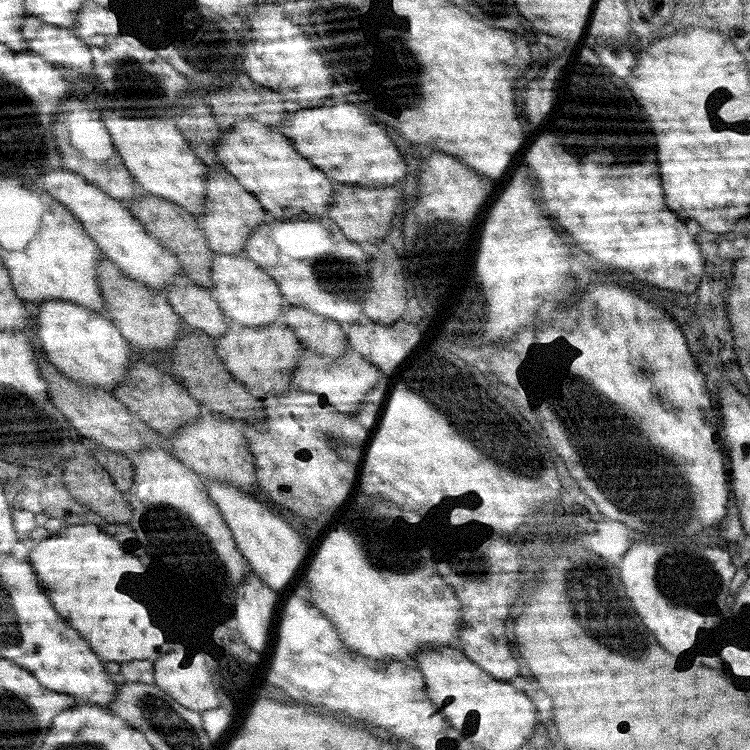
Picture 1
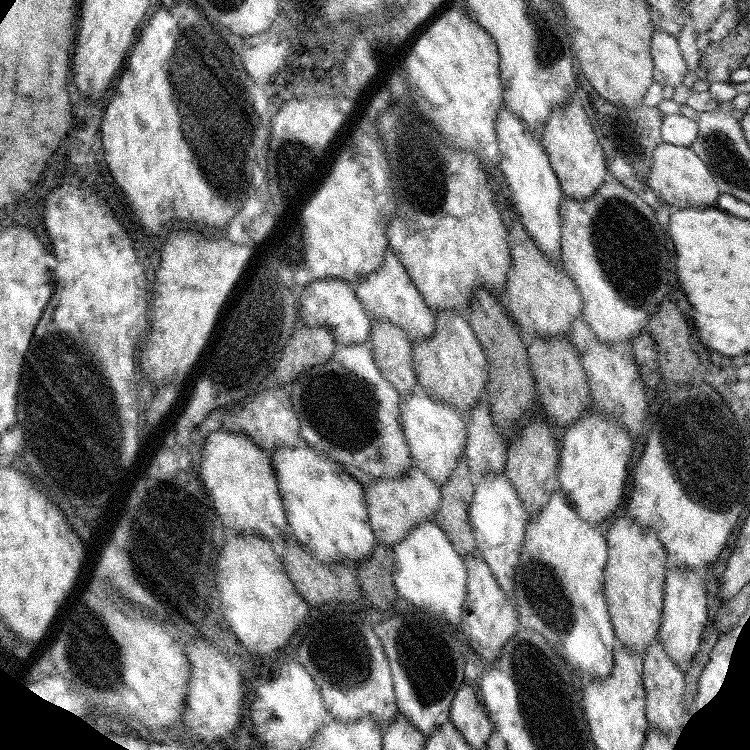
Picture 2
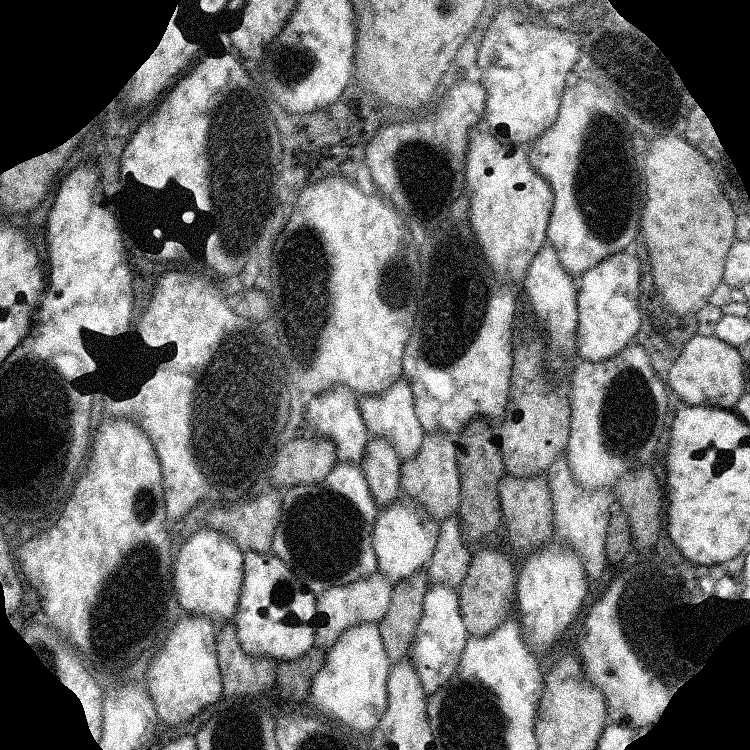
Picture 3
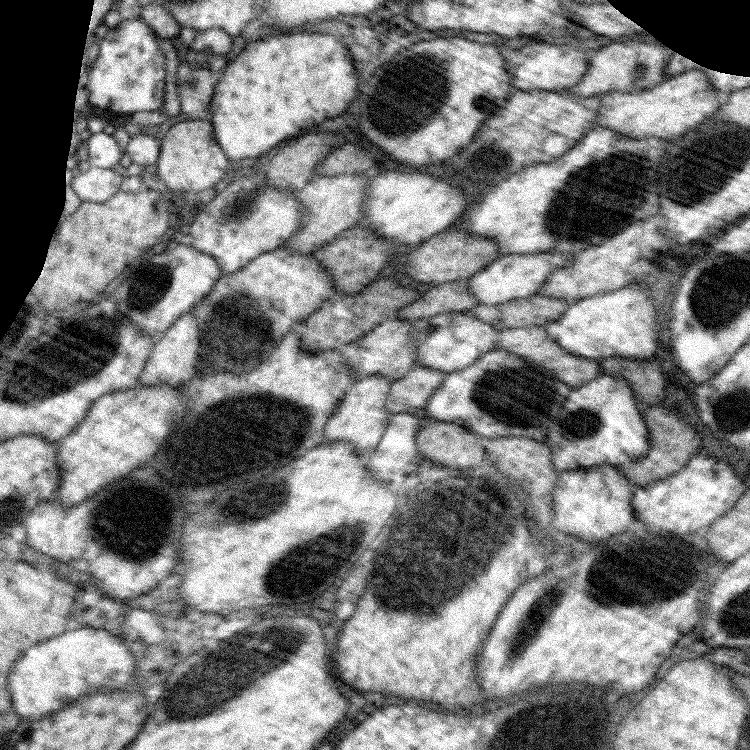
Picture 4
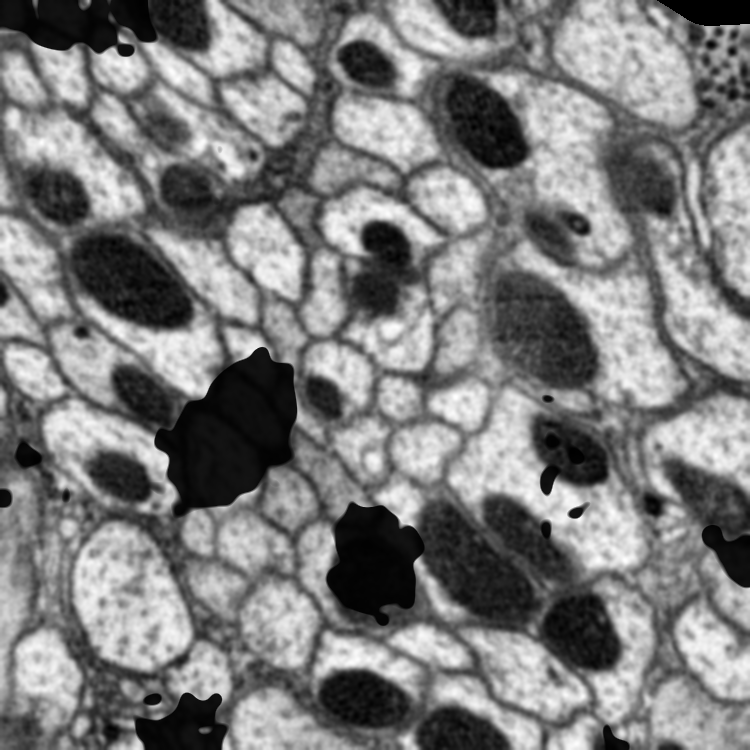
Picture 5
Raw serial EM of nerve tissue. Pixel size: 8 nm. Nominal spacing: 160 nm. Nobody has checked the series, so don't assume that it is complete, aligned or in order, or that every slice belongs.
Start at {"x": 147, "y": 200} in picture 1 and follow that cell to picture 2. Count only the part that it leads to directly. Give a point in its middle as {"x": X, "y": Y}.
{"x": 451, "y": 519}

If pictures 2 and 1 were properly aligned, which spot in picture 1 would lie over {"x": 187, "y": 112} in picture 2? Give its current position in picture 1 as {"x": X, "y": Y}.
{"x": 657, "y": 458}

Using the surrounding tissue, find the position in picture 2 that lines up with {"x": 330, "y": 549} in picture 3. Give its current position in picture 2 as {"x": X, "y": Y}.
{"x": 348, "y": 416}

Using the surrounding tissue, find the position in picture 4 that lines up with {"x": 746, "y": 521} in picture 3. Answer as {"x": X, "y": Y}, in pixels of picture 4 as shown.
{"x": 295, "y": 46}

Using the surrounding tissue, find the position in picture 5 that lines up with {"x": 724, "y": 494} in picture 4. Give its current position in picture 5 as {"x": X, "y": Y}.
{"x": 340, "y": 88}

